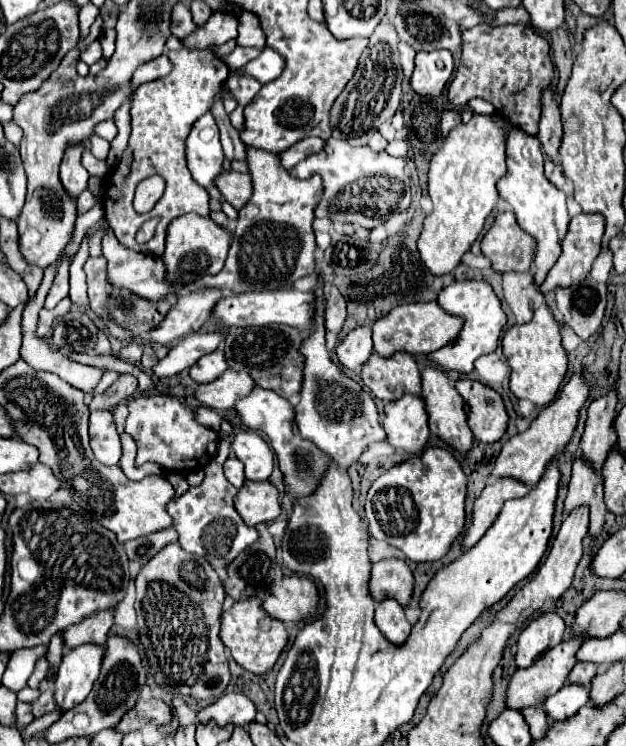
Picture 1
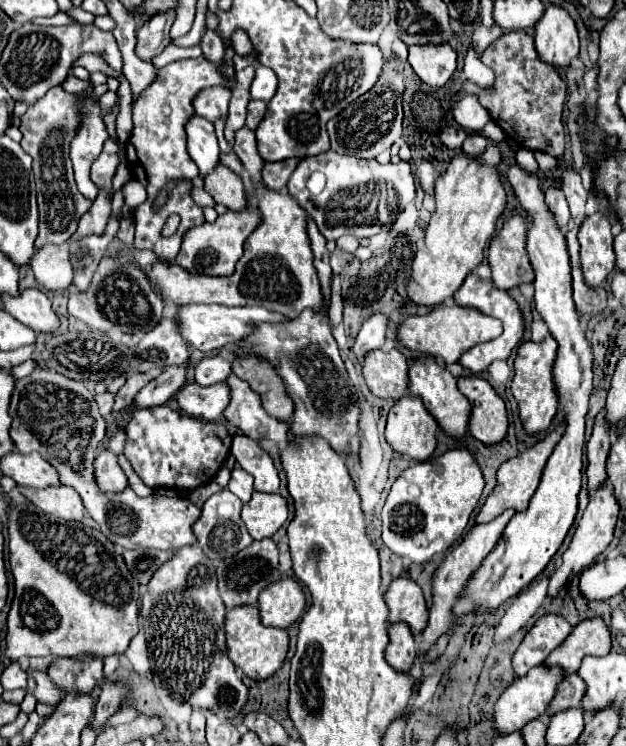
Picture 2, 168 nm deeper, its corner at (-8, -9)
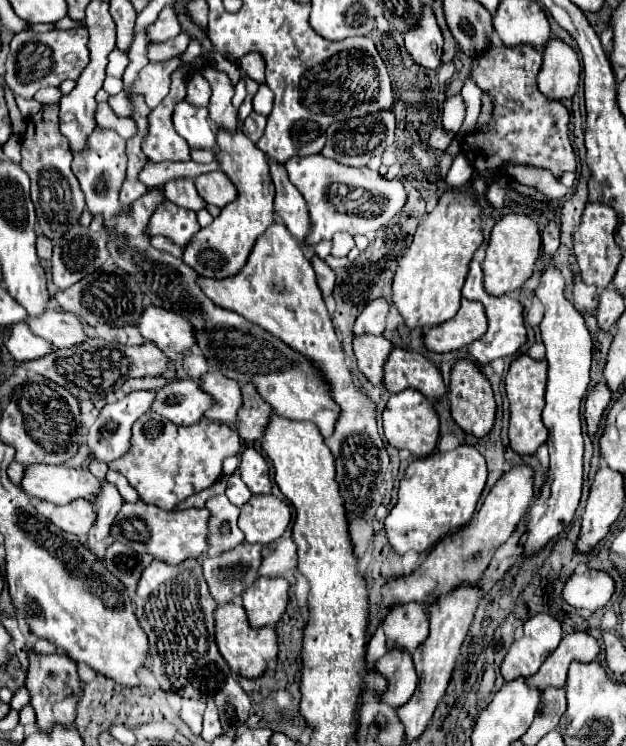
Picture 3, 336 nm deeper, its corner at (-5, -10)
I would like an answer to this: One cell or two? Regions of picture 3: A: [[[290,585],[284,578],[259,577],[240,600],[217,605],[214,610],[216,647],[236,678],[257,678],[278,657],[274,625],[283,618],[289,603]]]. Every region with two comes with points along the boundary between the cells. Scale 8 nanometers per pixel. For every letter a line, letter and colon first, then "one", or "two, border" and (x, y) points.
A: two, border (240, 600), (247, 621), (252, 627), (257, 628), (262, 625), (270, 625), (272, 627)

